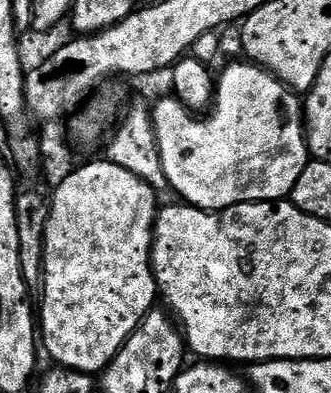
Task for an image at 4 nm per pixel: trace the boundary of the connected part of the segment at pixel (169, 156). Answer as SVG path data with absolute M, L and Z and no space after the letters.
M232 62L216 82L216 98L207 114L196 115L181 100L157 99L152 108L164 180L183 203L207 212L221 212L235 204L291 197L298 174L308 165L310 153L304 127L302 100L274 72L251 62Z

